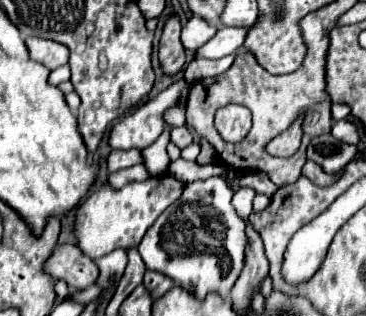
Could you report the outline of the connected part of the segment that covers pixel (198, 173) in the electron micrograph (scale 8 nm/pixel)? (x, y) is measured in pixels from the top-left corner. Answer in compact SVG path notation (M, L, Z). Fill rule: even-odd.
M177 159L175 163L169 163L167 173L175 179L179 179L181 183L193 183L193 181L203 181L209 179L213 175L227 175L227 169L223 163L207 163L207 165L199 165L197 161L185 161L185 159Z

